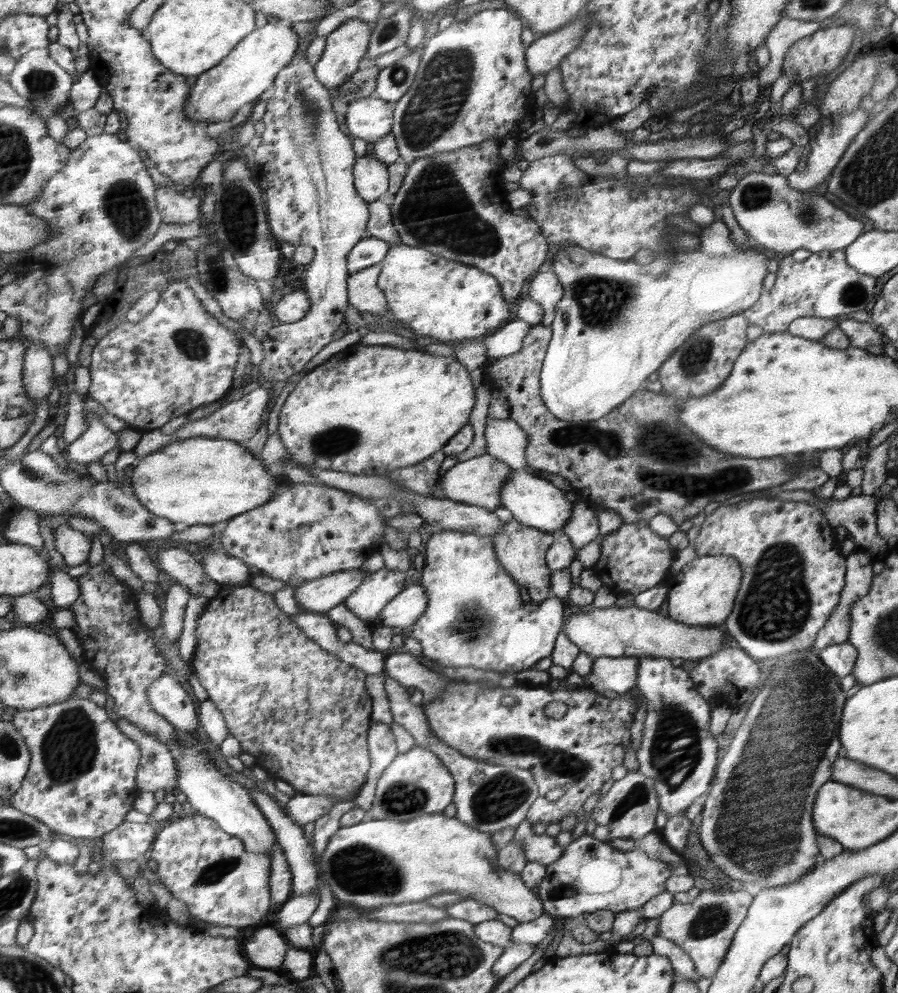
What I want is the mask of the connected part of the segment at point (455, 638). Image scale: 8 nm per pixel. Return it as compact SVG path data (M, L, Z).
M440 530L439 533L434 533L430 536L430 539L426 542L425 549L425 565L419 583L423 586L424 592L426 593L427 605L426 610L424 610L412 626L412 638L420 642L423 656L440 664L446 672L458 675L459 672L467 666L471 666L472 670L480 668L480 670L493 670L501 673L514 674L532 668L538 660L542 660L542 658L546 658L546 656L552 654L554 644L556 644L556 638L558 638L563 628L566 606L558 597L549 596L540 604L534 605L534 608L532 608L530 612L520 614L520 608L522 608L522 606L520 606L520 590L518 590L518 584L514 584L514 580L512 580L512 576L508 574L506 567L499 562L498 553L495 550L494 538L492 538L492 536L467 533L466 531Z

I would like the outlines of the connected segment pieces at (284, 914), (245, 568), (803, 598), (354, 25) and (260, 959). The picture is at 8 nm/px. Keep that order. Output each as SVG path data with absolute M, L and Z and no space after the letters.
M319 893L301 895L292 894L283 908L280 908L276 920L281 929L286 930L288 927L309 922L312 914L318 909Z
M214 550L205 554L201 560L206 574L223 586L244 586L252 577L250 566L228 553Z
M757 497L734 505L721 504L714 513L706 515L692 548L698 557L724 554L737 558L744 570L744 586L739 586L735 606L726 624L730 634L741 648L754 658L777 658L798 650L811 648L818 640L819 632L825 627L836 605L839 604L846 584L847 560L834 550L836 540L830 532L822 509L808 502L780 502Z
M350 19L334 32L327 34L326 46L320 60L314 65L316 78L329 89L336 89L343 85L360 67L365 64L367 48L370 44L371 34L375 23L362 19Z
M264 925L244 943L244 952L254 967L277 970L283 963L288 944L280 932L272 926Z

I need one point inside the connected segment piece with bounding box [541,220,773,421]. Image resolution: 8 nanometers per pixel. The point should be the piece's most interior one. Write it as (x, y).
(617, 323)

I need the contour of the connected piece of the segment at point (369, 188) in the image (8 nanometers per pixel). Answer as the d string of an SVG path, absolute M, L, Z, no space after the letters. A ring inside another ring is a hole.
M364 155L356 162L355 187L368 203L374 202L380 194L389 189L388 171L380 160L370 156Z

